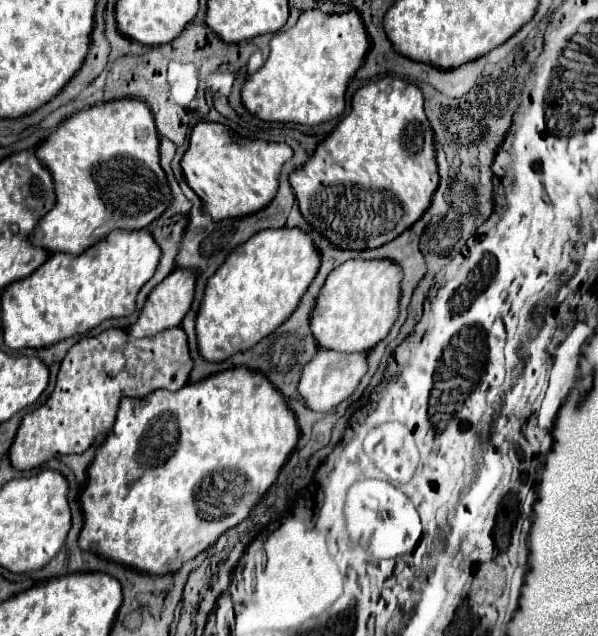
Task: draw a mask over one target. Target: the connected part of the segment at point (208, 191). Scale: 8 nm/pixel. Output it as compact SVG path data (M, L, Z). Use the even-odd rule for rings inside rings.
M202 121L192 129L190 145L180 165L188 185L202 199L208 215L218 221L252 215L266 207L278 191L278 175L290 157L292 149L286 143L232 137L224 125Z

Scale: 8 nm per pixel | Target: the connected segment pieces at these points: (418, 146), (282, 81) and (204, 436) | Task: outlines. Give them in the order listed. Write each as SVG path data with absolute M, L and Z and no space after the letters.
M386 75L358 89L352 97L352 111L316 147L310 161L290 175L300 213L332 245L358 251L382 247L412 227L430 207L440 177L434 151L434 131L422 105L424 99L420 89L400 77Z
M306 9L292 29L272 37L270 49L266 63L242 87L246 109L264 121L318 125L336 119L344 111L346 89L358 67L362 67L370 41L358 11L326 15L318 9Z
M234 367L216 375L210 375L198 383L188 383L178 391L154 391L140 399L122 399L116 413L116 423L108 431L104 443L98 447L96 457L88 469L88 483L82 491L82 511L84 511L84 529L80 533L80 547L86 551L96 551L96 555L102 555L106 559L112 559L116 563L122 563L126 567L132 567L136 571L152 573L152 575L166 575L178 571L186 561L194 559L198 553L212 547L218 537L228 531L230 527L244 521L254 505L258 505L268 489L274 485L280 469L290 459L296 443L298 443L298 423L294 423L294 413L290 411L284 395L272 387L270 379L256 375L256 371L250 371L246 367Z

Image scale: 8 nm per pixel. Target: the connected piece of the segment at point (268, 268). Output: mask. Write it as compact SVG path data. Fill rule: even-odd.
M264 229L240 245L236 251L230 253L226 263L210 277L204 301L200 305L196 317L196 335L198 335L198 349L206 361L224 361L234 353L248 351L258 341L268 337L276 327L280 327L298 307L304 291L314 281L314 275L320 267L320 255L314 247L310 235L298 229Z

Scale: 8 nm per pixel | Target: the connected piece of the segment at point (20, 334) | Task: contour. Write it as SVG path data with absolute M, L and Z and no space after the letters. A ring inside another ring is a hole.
M112 231L104 241L90 247L82 255L52 253L48 261L38 271L34 271L34 275L16 281L4 289L2 293L4 343L10 349L48 347L68 337L82 335L98 327L106 319L132 315L136 309L136 295L140 287L154 275L160 257L162 253L158 251L158 243L150 239L148 231Z

